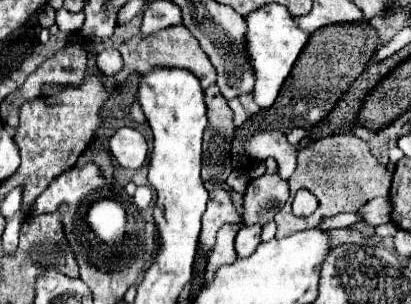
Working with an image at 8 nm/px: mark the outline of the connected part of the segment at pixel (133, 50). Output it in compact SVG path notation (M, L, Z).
M184 25L168 27L164 31L158 31L156 35L134 35L126 39L122 43L122 59L124 59L124 71L116 75L116 81L124 81L132 73L148 73L152 67L162 65L162 67L182 67L192 71L200 79L204 89L216 83L216 71L208 55L202 51L198 39Z

